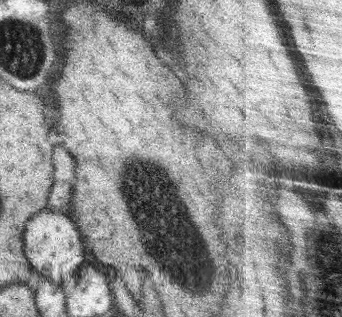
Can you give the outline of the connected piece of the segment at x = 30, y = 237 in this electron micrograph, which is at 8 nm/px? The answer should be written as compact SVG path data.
M49 206L28 219L24 229L23 243L24 254L31 262L34 272L50 277L51 282L56 285L61 286L61 282L67 275L73 275L85 264L83 248L86 243L81 237L75 220L68 213L55 212Z

